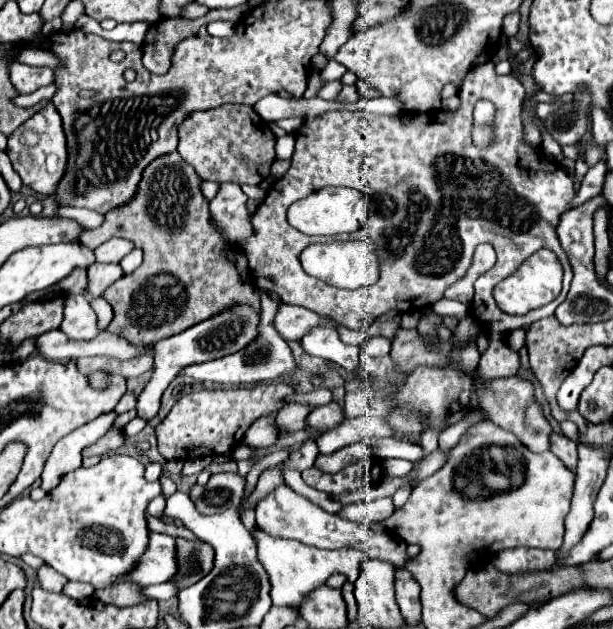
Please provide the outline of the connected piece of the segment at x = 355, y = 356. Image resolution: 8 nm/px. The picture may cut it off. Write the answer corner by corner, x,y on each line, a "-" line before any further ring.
315,326
299,340
299,344
307,354
327,358
329,362
343,366
347,372
355,372
359,366
359,346
343,344
333,328

